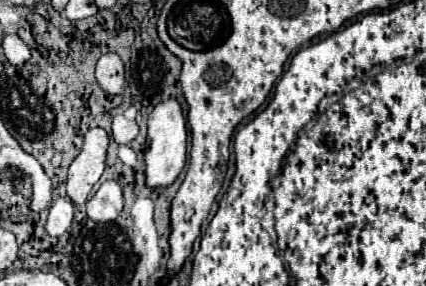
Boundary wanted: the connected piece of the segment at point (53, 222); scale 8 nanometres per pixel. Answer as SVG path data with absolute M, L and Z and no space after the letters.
M57 198L51 208L49 208L49 216L47 216L47 232L49 236L61 236L73 222L73 202L65 200L65 198Z

